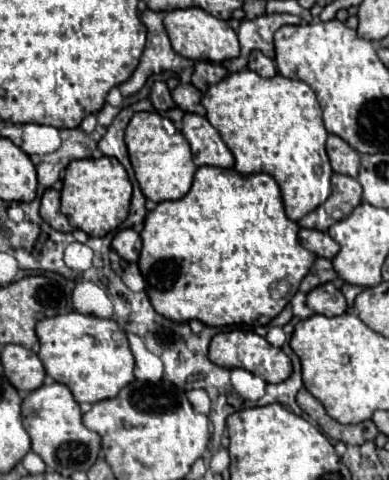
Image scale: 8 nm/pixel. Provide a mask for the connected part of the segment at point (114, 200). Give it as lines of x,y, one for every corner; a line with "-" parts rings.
113,157
101,159
77,159
69,163
63,189
61,189
61,213
73,223
75,229
85,231
89,237
103,237
115,231
129,215
131,181
123,165

